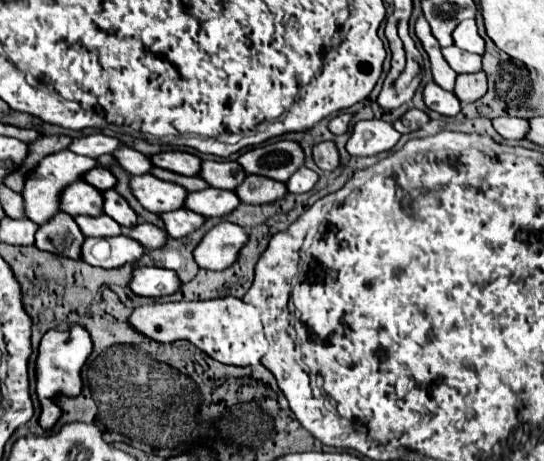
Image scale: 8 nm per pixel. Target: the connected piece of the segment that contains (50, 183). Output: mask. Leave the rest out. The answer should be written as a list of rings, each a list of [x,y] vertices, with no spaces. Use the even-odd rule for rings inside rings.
[[[57,151],[53,155],[47,155],[45,159],[41,159],[41,163],[25,177],[23,183],[23,191],[21,197],[25,199],[25,217],[31,219],[37,225],[47,223],[57,211],[59,211],[59,195],[61,189],[65,189],[69,183],[75,183],[81,179],[81,175],[89,169],[93,169],[97,165],[95,159],[91,157],[83,157],[83,155],[75,155],[71,151]]]

